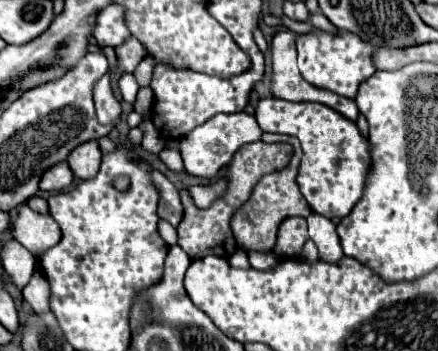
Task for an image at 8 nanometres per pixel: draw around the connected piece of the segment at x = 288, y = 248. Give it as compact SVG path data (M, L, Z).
M286 218L280 224L278 230L278 242L276 242L276 254L280 258L294 258L300 256L304 244L308 240L308 228L306 218Z

